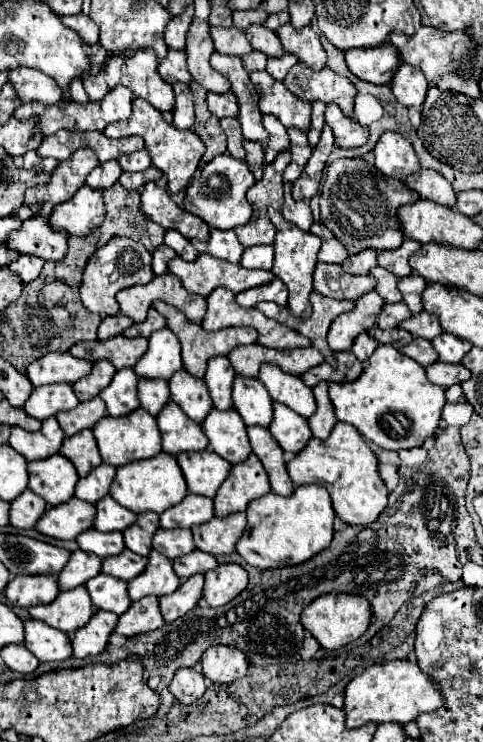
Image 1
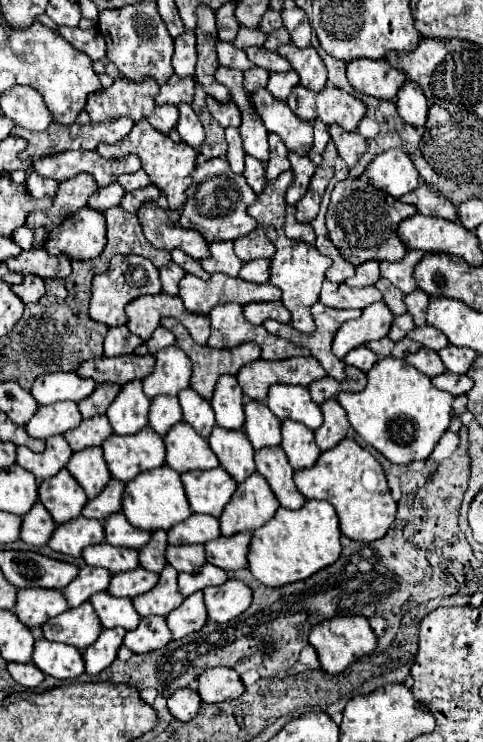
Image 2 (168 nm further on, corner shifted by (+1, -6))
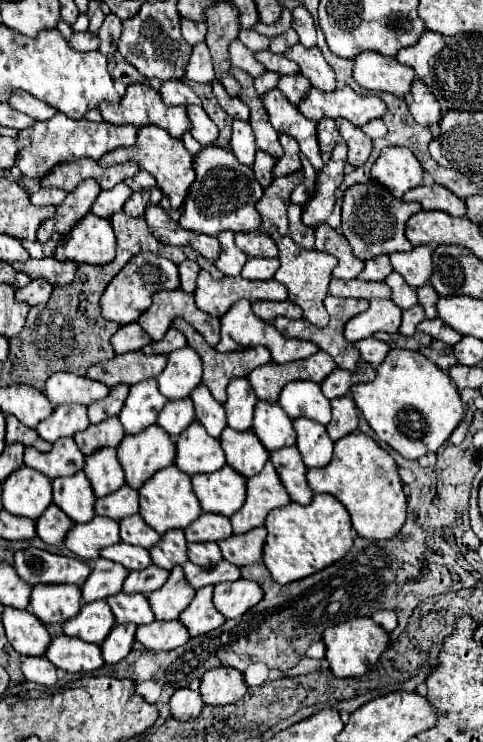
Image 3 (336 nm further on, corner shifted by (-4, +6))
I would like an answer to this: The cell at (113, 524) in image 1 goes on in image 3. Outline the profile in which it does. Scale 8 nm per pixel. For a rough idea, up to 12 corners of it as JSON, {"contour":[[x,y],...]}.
{"contour":[[139,514],[123,518],[121,542],[149,550],[161,538]]}

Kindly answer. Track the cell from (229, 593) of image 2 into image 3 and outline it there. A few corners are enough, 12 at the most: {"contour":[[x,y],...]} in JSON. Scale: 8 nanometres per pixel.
{"contour":[[251,580],[221,582],[213,604],[225,618],[239,618],[263,598]]}

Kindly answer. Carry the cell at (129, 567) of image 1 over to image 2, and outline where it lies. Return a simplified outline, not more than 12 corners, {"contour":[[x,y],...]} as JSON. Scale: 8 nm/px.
{"contour":[[144,568],[112,574],[108,592],[134,598],[156,586]]}

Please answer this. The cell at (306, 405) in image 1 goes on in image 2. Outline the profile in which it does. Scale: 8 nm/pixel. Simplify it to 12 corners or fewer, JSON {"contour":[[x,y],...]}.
{"contour":[[272,384],[266,404],[280,420],[316,430],[322,412],[304,386]]}

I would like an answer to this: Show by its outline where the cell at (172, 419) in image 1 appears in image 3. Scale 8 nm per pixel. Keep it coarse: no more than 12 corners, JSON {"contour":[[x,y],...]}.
{"contour":[[199,422],[177,436],[175,464],[185,474],[225,466],[217,438]]}

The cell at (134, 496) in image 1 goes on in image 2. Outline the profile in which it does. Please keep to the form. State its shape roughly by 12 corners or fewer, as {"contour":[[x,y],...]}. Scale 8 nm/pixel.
{"contour":[[166,464],[124,488],[136,528],[168,530],[192,510],[178,472]]}

